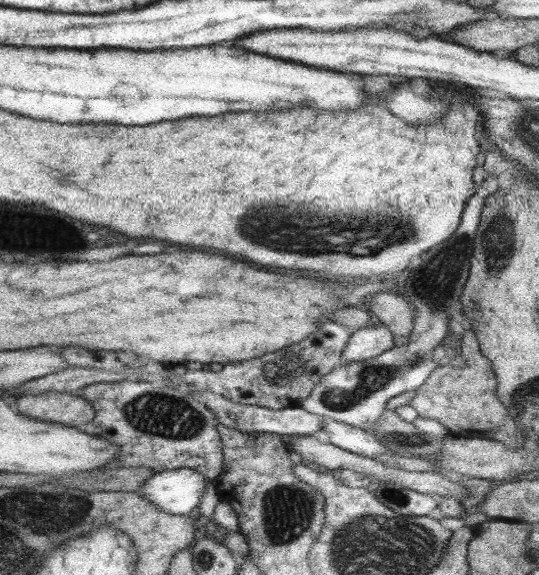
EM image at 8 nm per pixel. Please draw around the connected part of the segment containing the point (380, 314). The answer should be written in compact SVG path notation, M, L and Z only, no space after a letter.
M377 294L365 304L375 322L384 325L393 337L407 337L411 333L413 310L403 298L395 294Z

